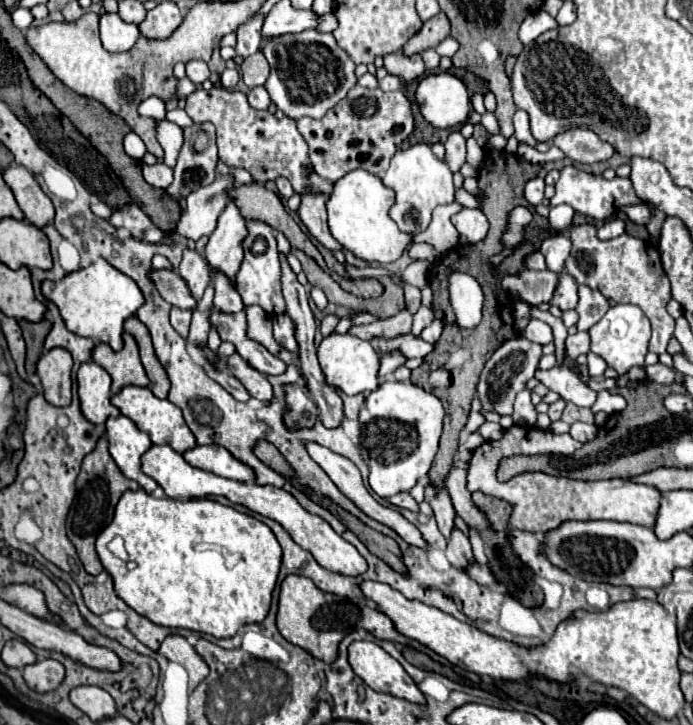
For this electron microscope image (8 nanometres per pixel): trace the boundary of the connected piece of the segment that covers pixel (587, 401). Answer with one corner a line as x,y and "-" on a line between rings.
555,365
547,371
537,369
535,379
539,379
539,383
543,383
547,389
561,395
565,401
571,401
579,407
591,407
595,403
597,393
593,389
585,389
585,385
575,377
575,373
563,365

